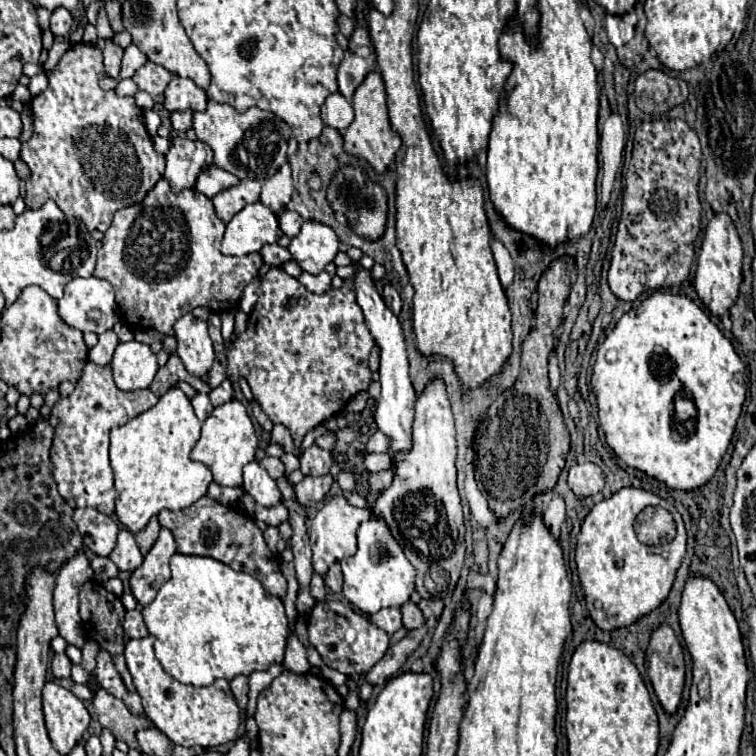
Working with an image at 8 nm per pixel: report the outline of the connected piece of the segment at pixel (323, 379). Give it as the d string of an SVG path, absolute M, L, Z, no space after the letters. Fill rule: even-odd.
M271 267L257 289L259 299L253 311L249 313L247 329L235 339L225 343L229 359L227 379L231 383L245 379L265 415L273 423L285 425L297 447L311 429L339 415L349 403L349 399L369 389L371 369L367 365L367 359L371 347L375 345L375 339L367 329L359 305L355 303L355 291L351 291L351 287L353 287L351 279L347 279L341 289L329 289L327 293L317 295L309 293L295 277L287 275L283 269ZM289 299L295 299L297 303L293 307L287 307Z

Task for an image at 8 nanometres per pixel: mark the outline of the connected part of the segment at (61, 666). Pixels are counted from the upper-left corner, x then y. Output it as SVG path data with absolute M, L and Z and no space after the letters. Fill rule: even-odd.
M63 653L63 655L55 655L53 661L51 661L51 669L53 669L53 675L59 677L59 679L69 679L71 675L71 661L69 657Z

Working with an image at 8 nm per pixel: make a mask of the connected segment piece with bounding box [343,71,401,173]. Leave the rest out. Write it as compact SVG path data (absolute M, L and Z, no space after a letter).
M373 71L371 75L367 75L367 79L357 87L351 105L355 109L355 119L343 137L345 151L353 157L365 159L375 173L385 173L387 167L391 165L391 161L395 159L395 153L401 147L401 139L391 129L391 123L387 117L387 105L385 105L385 85L383 85L383 79L379 73Z

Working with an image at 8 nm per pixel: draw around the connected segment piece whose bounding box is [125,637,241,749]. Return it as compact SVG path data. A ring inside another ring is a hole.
M145 637L145 639L131 639L125 647L125 659L133 677L133 685L141 695L145 715L153 721L153 725L159 731L163 731L173 745L181 747L199 745L209 749L235 741L241 725L241 715L237 701L231 693L229 681L217 679L209 687L183 685L161 667L161 663L153 653L153 643L155 643L153 637Z

